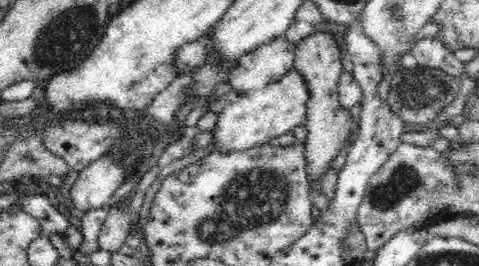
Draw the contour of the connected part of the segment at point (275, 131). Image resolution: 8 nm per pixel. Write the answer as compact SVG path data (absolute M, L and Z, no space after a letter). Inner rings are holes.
M294 67L264 89L236 90L236 93L238 99L217 114L217 123L212 130L212 142L215 142L218 150L244 151L264 145L272 137L280 137L284 133L290 133L294 127L304 125L308 109L308 84Z

